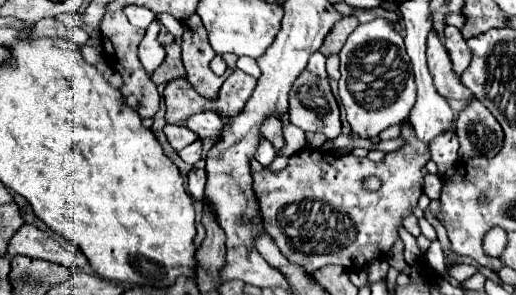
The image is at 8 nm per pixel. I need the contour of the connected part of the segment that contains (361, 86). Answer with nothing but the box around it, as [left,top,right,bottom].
[340,17,416,139]

